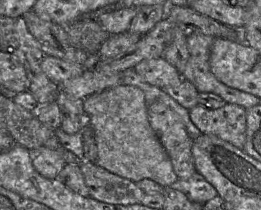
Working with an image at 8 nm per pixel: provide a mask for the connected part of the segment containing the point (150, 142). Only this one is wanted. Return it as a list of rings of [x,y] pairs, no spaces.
[[[120,84],[94,93],[84,100],[84,110],[97,146],[96,165],[133,182],[151,179],[163,187],[176,182],[178,176],[150,125],[145,95],[140,88]]]

